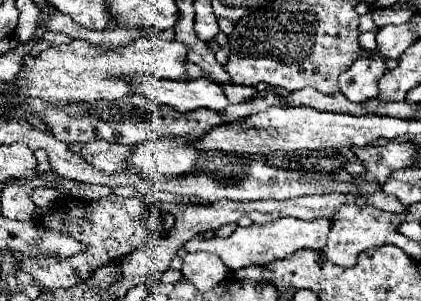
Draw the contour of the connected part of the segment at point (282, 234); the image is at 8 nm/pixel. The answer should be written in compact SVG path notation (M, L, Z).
M281 218L281 220L271 222L271 224L253 224L249 228L237 226L237 230L229 238L219 238L219 236L201 238L201 236L195 236L181 250L183 252L199 252L199 250L213 252L223 260L223 264L229 270L239 270L239 268L249 266L249 264L265 264L265 262L271 262L271 260L287 258L293 252L303 250L303 248L321 250L327 242L329 224L331 224L329 218L315 218L315 220L309 220L309 222L297 220L297 218Z

